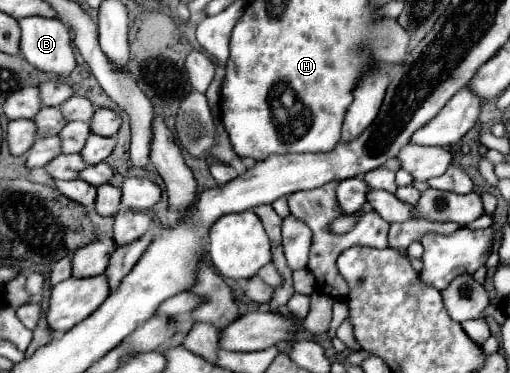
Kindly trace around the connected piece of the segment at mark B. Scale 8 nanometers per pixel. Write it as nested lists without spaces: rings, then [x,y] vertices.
[[[27,16],[17,20],[21,28],[19,50],[39,70],[67,76],[75,68],[69,28],[57,18]]]

